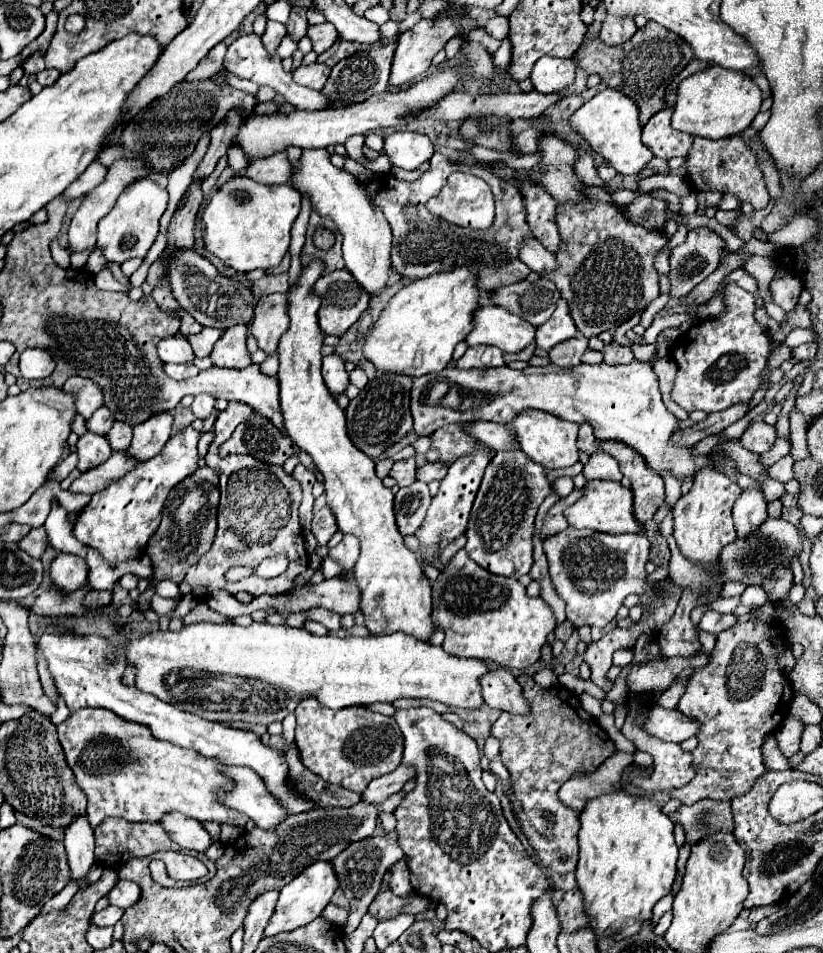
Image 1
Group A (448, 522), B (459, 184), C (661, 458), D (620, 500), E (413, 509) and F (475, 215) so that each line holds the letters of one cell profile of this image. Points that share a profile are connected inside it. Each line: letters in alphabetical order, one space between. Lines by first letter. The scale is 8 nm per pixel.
A
B F
C
D
E

